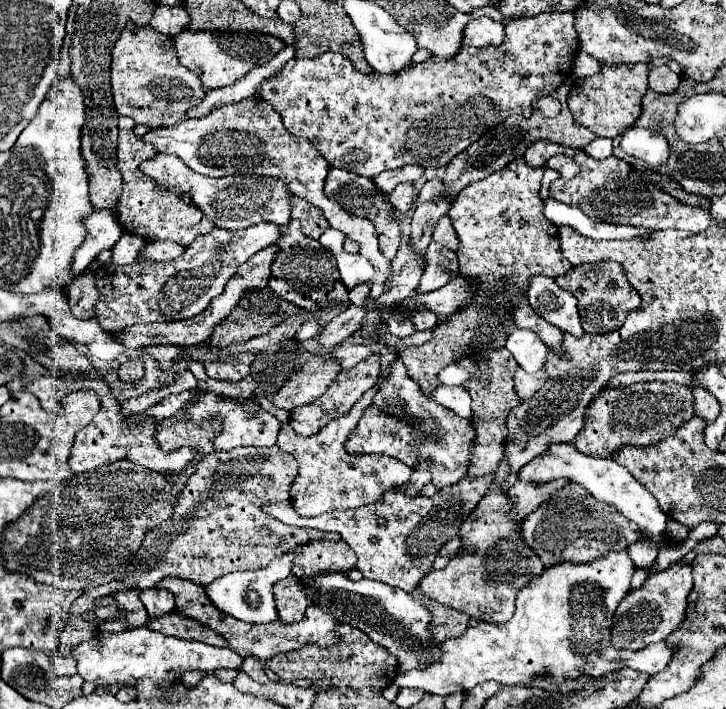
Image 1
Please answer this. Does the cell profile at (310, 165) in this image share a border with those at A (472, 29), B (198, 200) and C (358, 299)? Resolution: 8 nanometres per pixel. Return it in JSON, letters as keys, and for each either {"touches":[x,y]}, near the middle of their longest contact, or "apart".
{"A":"apart","B":{"touches":[225,175]},"C":{"touches":[370,288]}}

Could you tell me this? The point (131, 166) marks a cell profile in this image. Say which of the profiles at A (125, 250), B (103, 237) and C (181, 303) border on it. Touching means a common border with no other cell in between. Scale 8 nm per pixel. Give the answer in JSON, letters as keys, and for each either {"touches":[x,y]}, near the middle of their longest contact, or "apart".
{"A":{"touches":[134,235]},"B":{"touches":[117,222]},"C":{"touches":[201,235]}}

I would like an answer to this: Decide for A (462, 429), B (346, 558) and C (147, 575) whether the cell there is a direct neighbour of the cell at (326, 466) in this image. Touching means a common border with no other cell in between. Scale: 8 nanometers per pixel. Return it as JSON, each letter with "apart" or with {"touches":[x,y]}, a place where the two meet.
{"A":{"touches":[375,393]},"B":"apart","C":{"touches":[297,467]}}

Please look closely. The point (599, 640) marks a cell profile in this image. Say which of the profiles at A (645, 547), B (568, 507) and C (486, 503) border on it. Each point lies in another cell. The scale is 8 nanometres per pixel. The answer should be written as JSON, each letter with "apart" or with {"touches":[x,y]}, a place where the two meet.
{"A":{"touches":[629,558]},"B":{"touches":[586,562]},"C":{"touches":[515,603]}}

